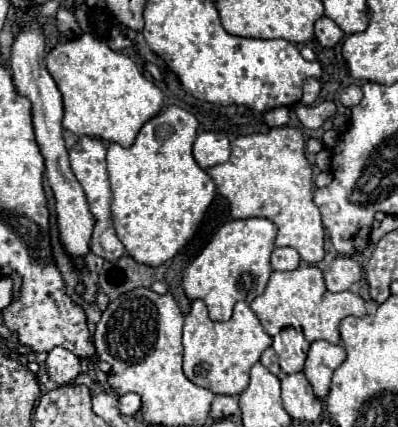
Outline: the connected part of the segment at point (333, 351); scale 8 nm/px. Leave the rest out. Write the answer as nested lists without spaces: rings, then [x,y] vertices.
[[[325,340],[311,344],[303,372],[311,382],[317,398],[325,398],[329,394],[331,376],[341,366],[343,360],[345,360],[345,348],[341,344],[331,344]]]

